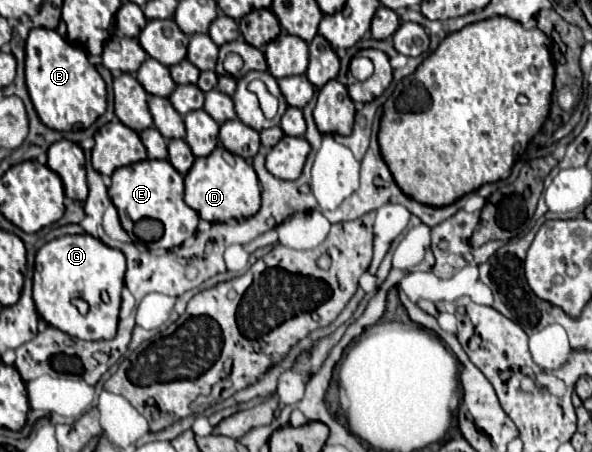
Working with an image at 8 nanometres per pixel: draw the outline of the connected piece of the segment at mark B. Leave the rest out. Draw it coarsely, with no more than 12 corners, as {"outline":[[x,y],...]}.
{"outline":[[33,29],[25,79],[39,119],[91,127],[105,81],[79,45]]}

